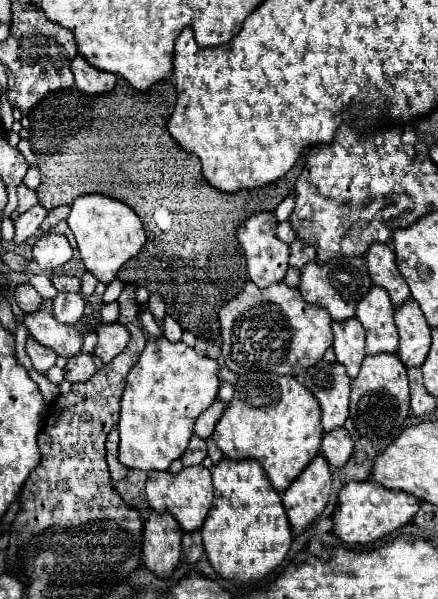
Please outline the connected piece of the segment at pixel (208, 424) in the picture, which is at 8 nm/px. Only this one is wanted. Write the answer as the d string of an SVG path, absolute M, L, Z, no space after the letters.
M215 401L207 411L203 411L195 423L195 435L201 439L209 439L213 435L215 423L219 421L219 417L223 415L225 405L221 401Z

